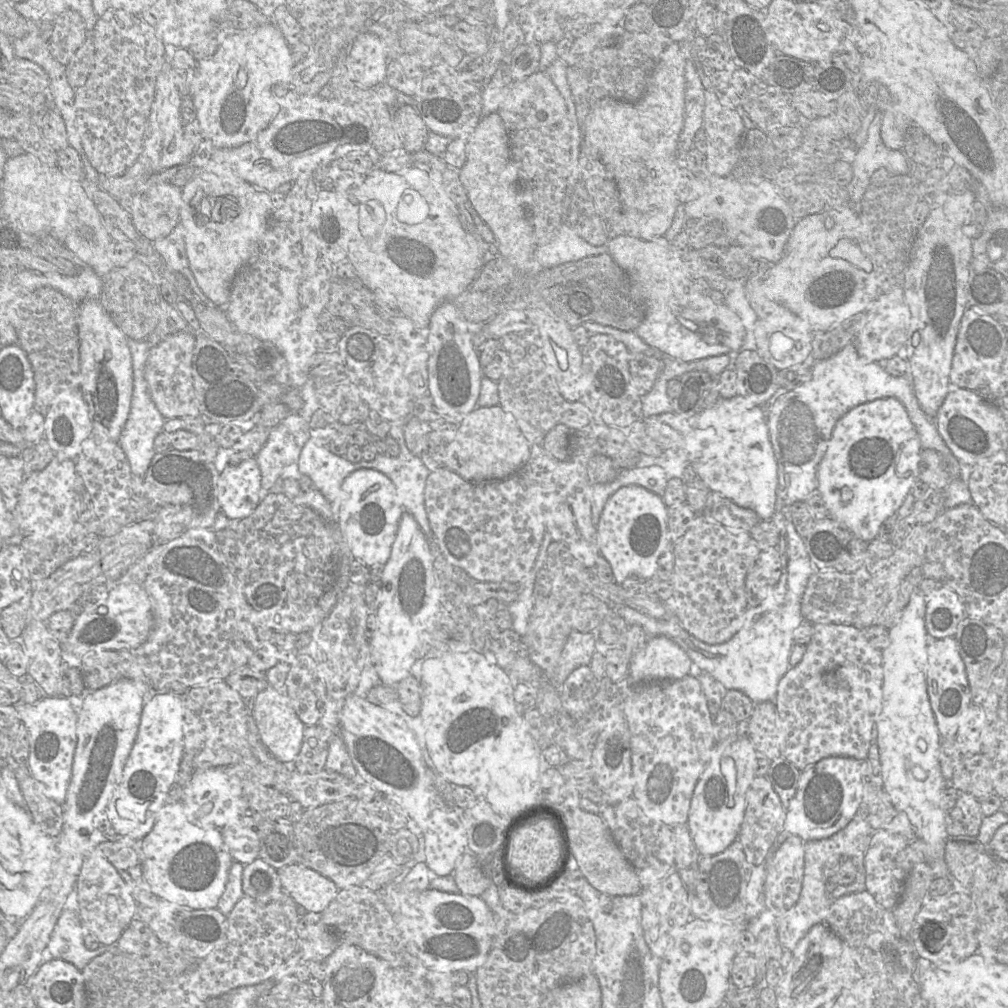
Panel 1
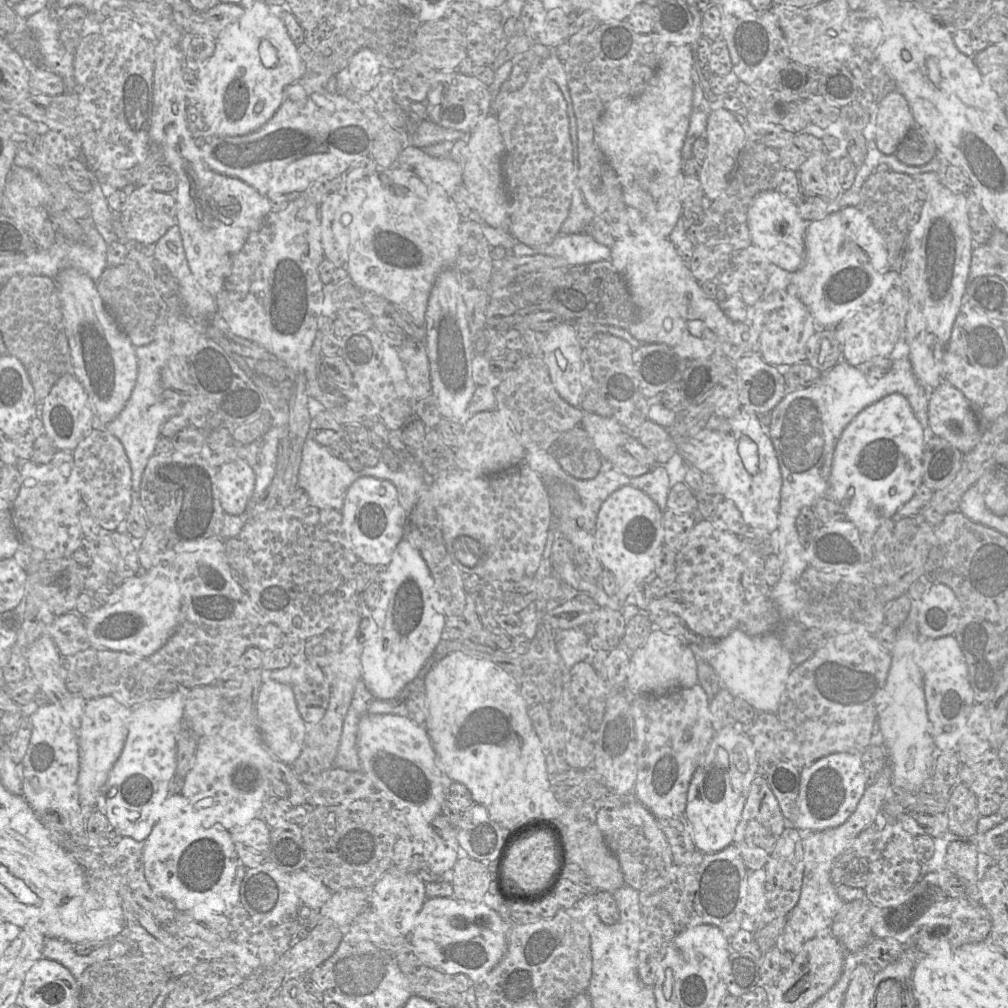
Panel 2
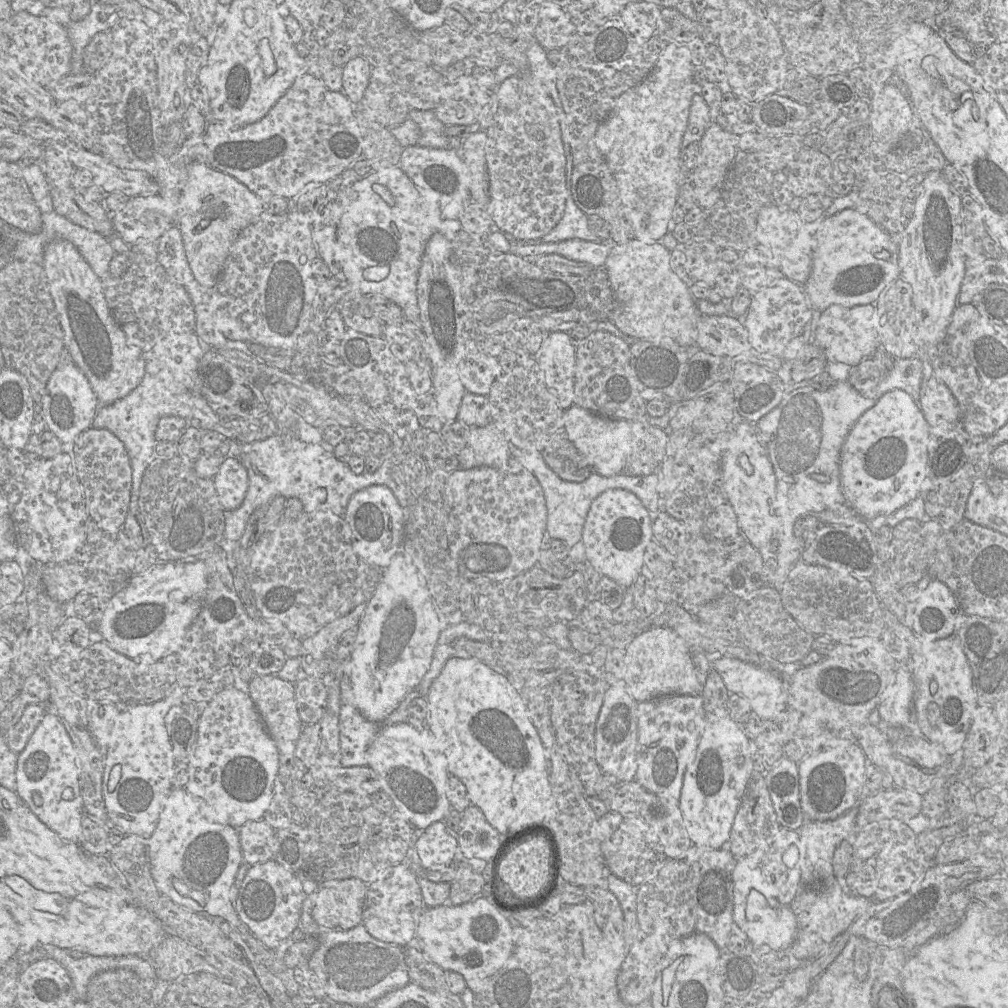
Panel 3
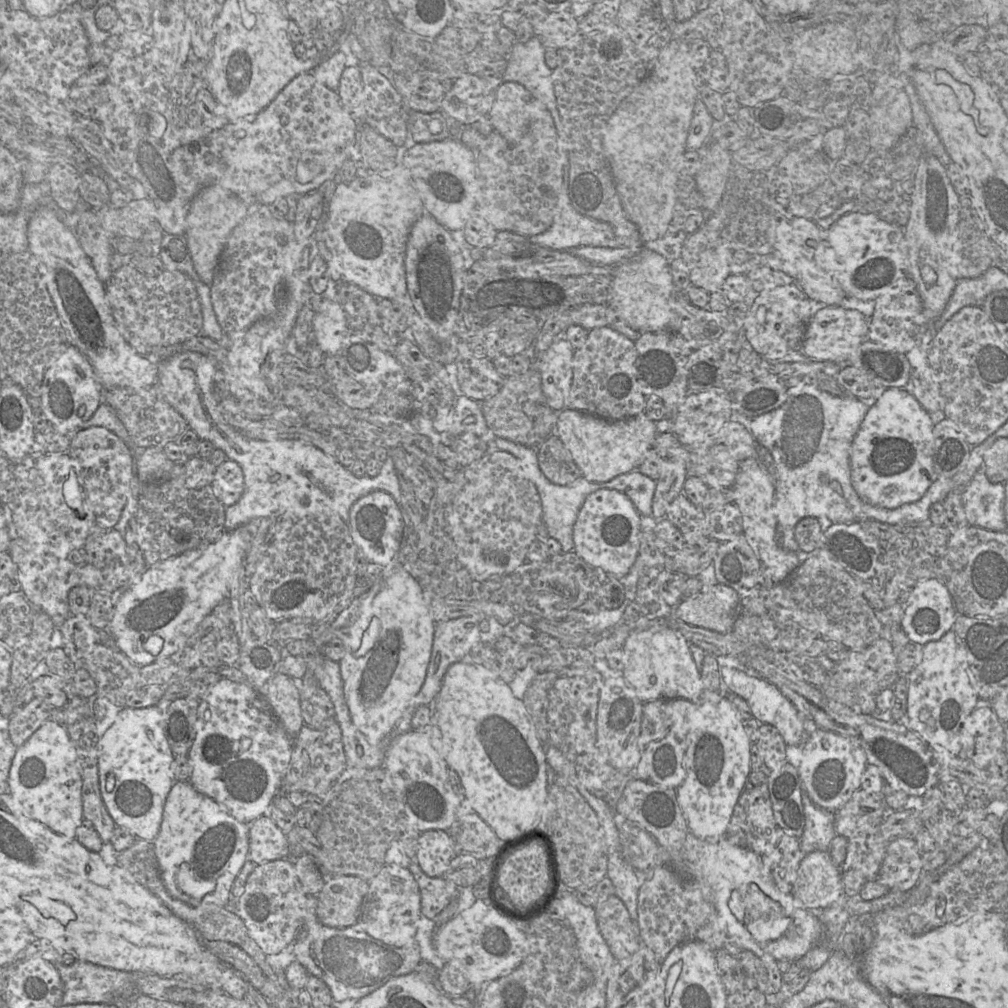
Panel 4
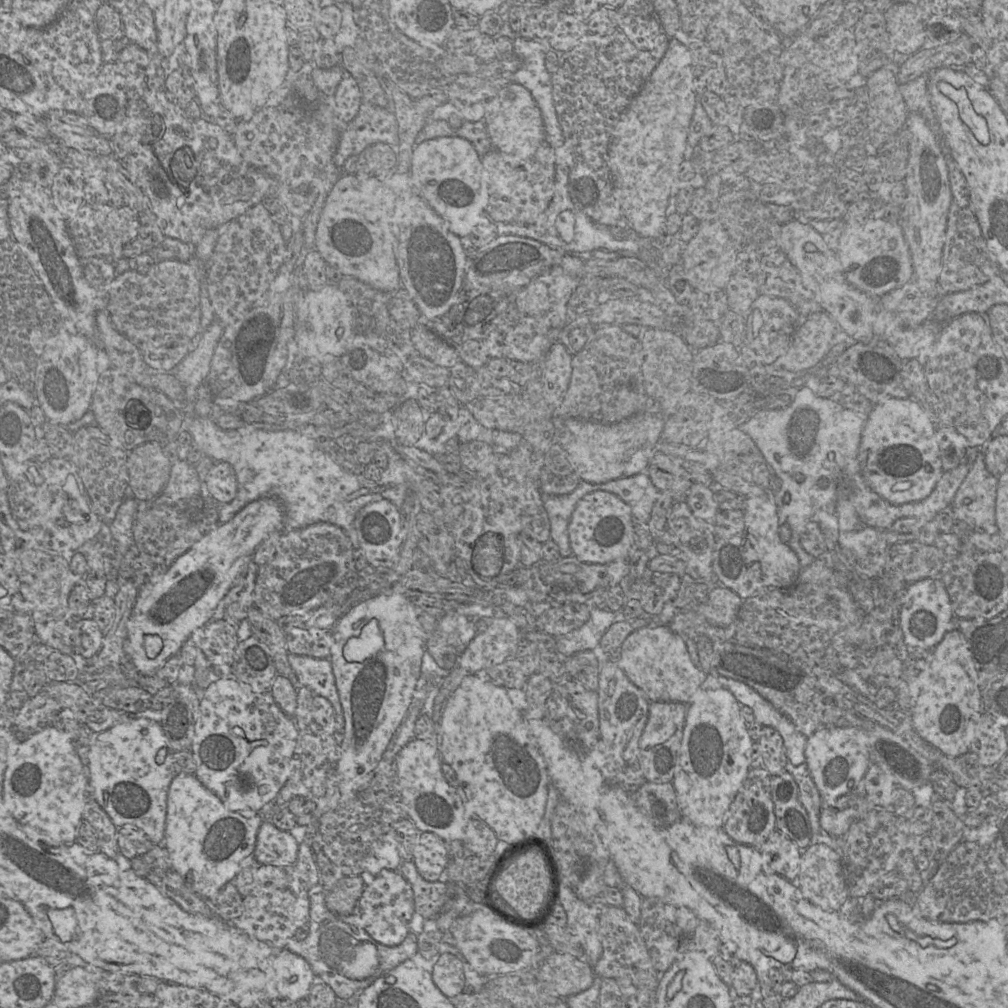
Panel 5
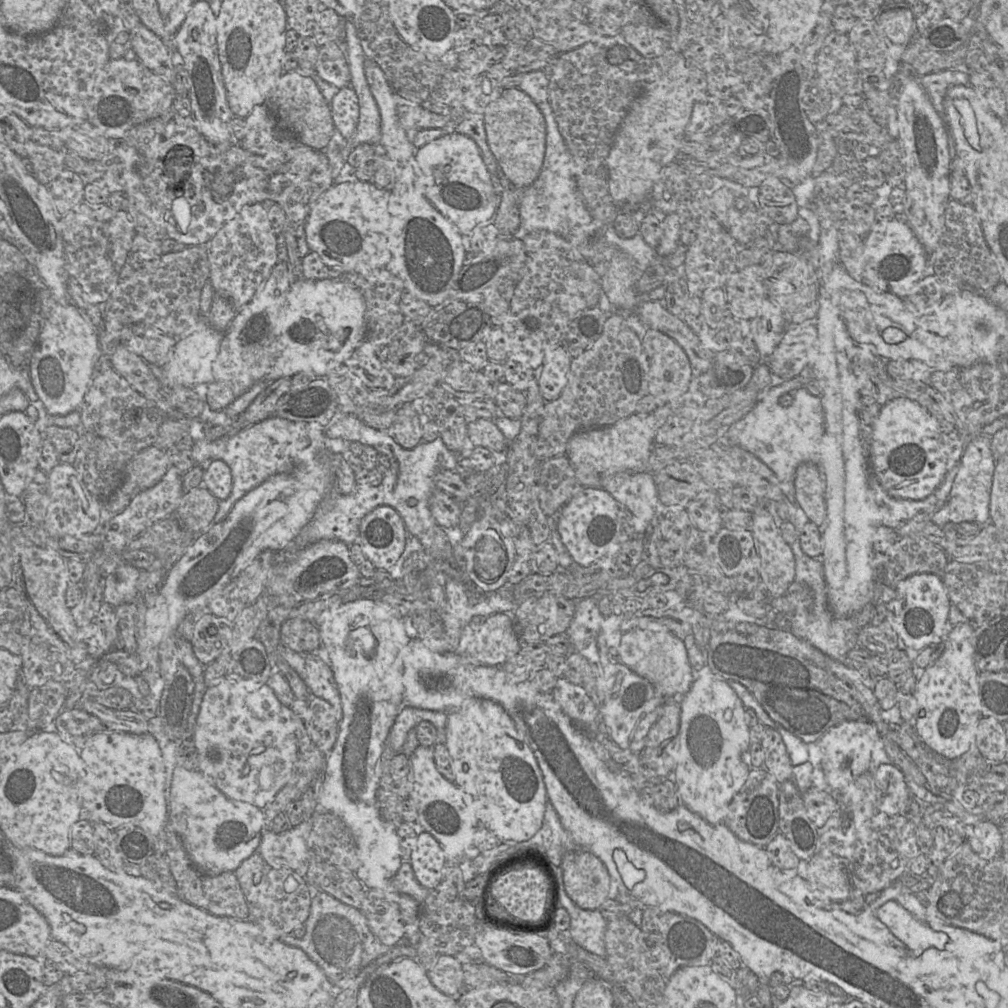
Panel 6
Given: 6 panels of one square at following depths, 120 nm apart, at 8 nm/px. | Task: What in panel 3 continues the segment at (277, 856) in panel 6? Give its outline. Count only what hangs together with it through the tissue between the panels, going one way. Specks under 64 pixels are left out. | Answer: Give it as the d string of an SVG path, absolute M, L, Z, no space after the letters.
M264 819L244 824L239 830L243 862L254 866L272 860L275 831Z

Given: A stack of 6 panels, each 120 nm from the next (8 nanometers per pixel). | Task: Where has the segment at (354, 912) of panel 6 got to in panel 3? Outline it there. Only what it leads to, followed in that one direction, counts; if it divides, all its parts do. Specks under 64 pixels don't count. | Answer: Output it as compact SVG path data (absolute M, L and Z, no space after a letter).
M312 897L304 900L299 928L305 937L318 940L318 947L309 958L308 967L322 981L327 997L335 1002L367 1007L410 982L404 947L377 940L363 924L348 930L322 928L312 917Z

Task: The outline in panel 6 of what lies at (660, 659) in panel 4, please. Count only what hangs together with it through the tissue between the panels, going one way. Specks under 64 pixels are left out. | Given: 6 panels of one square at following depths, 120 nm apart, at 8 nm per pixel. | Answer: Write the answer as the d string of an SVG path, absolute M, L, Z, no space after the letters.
M634 628L627 631L618 638L618 652L621 663L646 678L667 699L680 701L696 677L683 640L668 629Z

